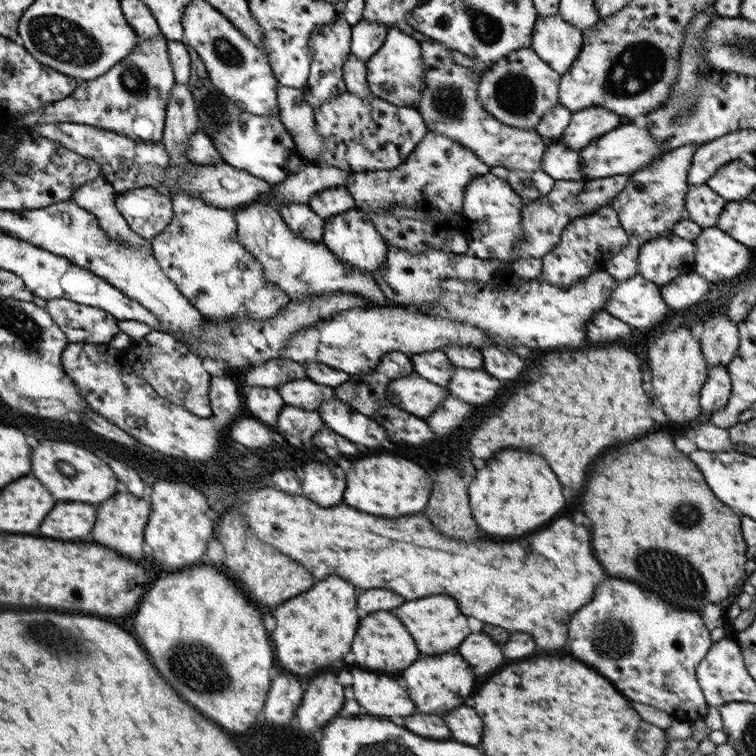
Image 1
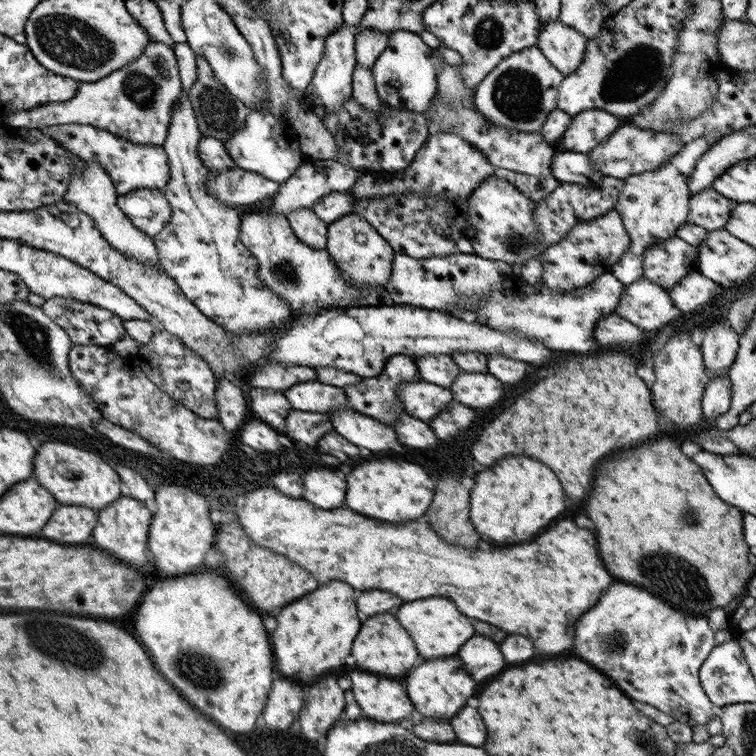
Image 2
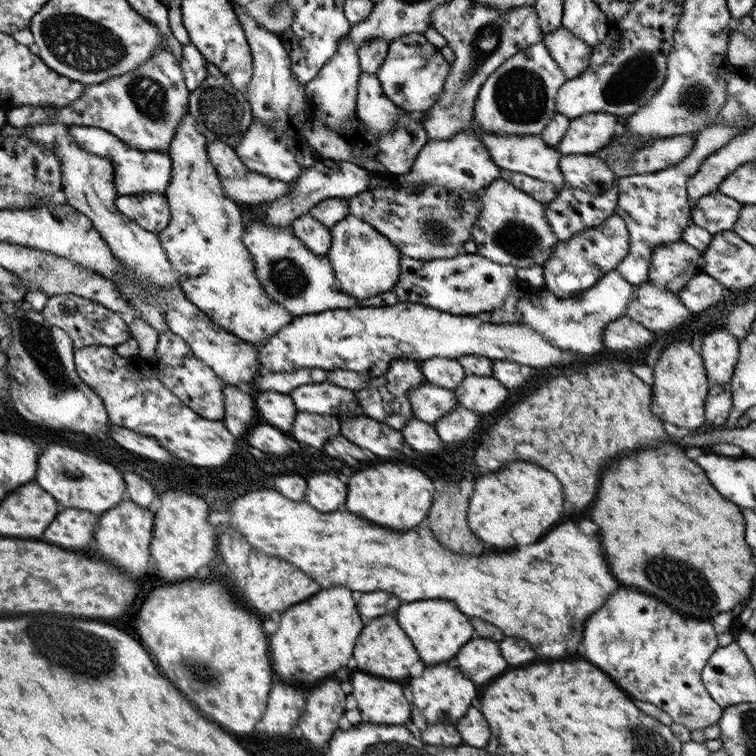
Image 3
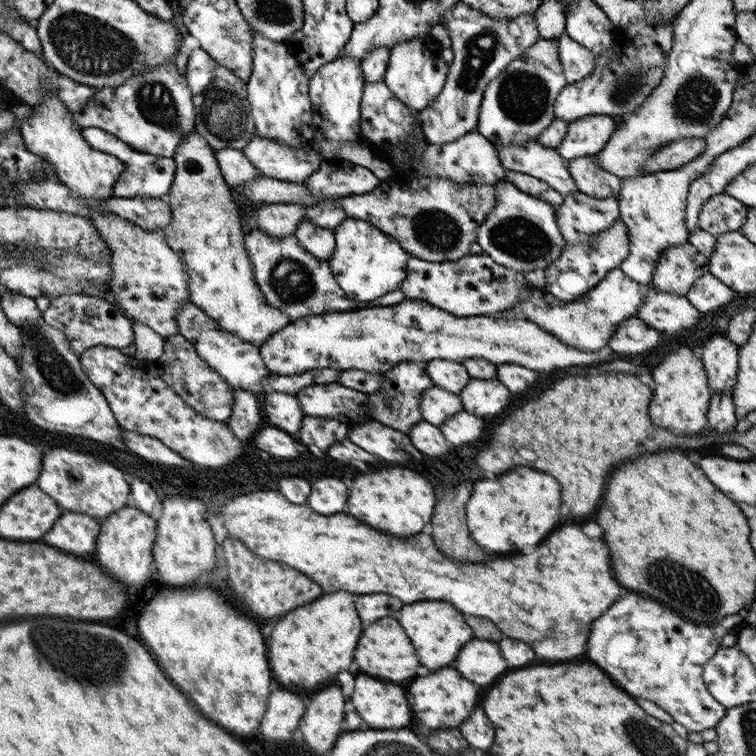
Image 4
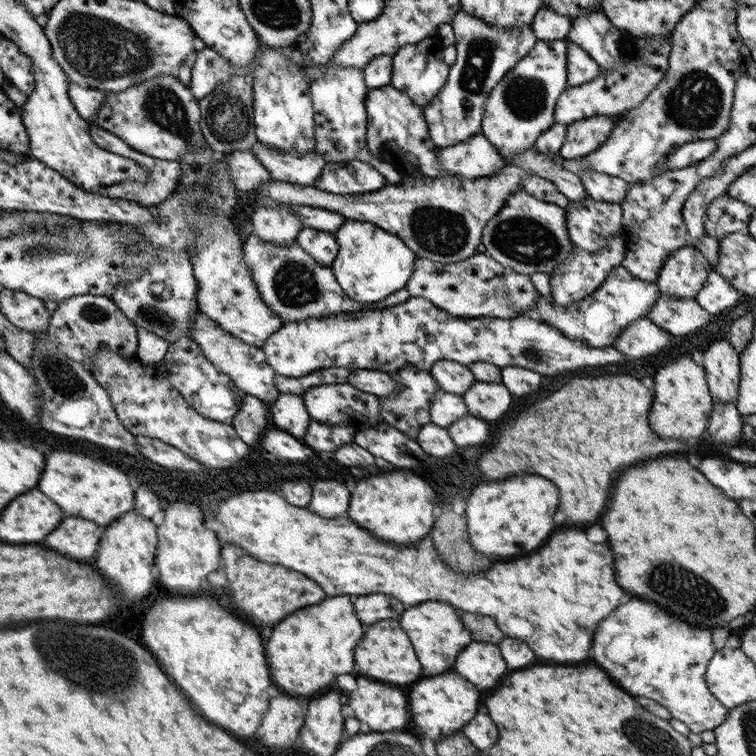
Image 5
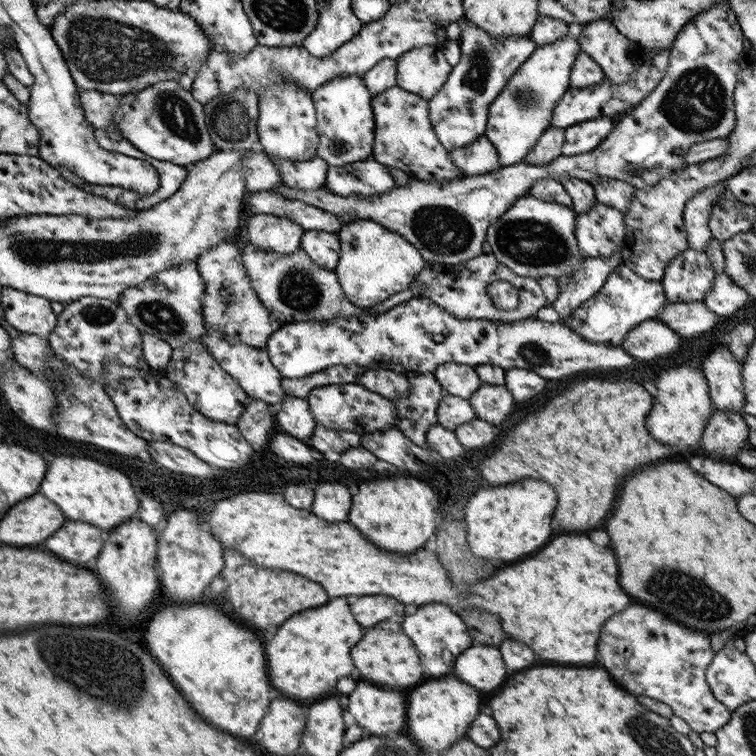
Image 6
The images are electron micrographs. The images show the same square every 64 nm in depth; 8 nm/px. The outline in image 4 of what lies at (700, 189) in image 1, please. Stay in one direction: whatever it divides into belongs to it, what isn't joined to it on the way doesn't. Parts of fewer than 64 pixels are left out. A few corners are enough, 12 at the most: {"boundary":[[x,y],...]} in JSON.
{"boundary":[[725,192],[701,204],[697,226],[739,231],[747,207]]}

